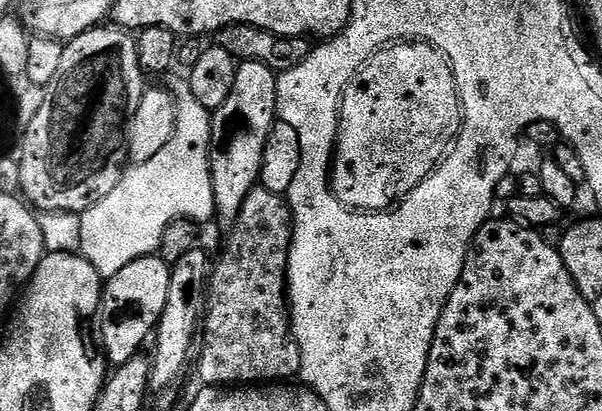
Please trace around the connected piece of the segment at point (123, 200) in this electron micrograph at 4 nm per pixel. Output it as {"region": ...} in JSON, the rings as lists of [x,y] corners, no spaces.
{"region":[[[181,78],[170,84],[170,91],[176,99],[176,125],[174,134],[150,162],[132,164],[125,171],[124,177],[102,198],[102,202],[94,202],[85,212],[79,213],[81,220],[81,244],[79,255],[85,256],[98,270],[102,278],[118,274],[122,266],[130,266],[143,256],[153,255],[159,249],[162,242],[162,234],[166,226],[175,220],[203,220],[211,221],[216,214],[214,206],[214,186],[212,185],[212,112],[198,98],[194,98],[192,88],[187,79]]]}

